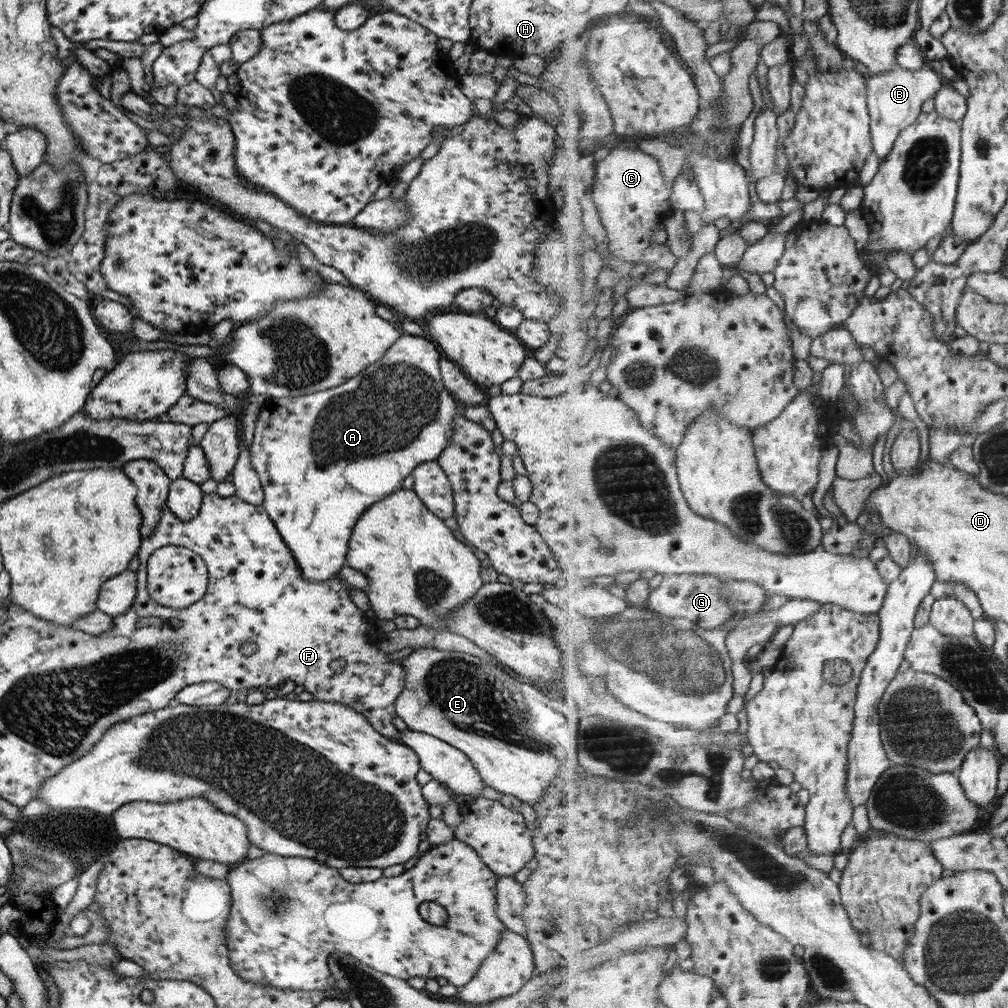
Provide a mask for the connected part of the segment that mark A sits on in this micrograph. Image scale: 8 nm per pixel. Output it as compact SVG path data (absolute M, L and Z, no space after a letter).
M399 336L395 342L385 350L384 356L377 362L373 362L367 368L363 368L359 374L338 384L337 386L318 390L312 394L297 397L267 398L261 405L259 414L253 423L253 439L249 446L250 465L258 477L262 492L264 493L263 507L269 520L273 521L279 536L285 546L289 548L301 576L308 581L316 583L320 580L329 579L331 575L339 572L344 564L350 532L358 516L374 502L384 499L392 492L401 489L404 478L419 464L434 461L444 446L449 442L450 426L453 417L457 416L455 400L451 398L445 385L441 382L438 372L439 352L435 346L417 338L417 336Z

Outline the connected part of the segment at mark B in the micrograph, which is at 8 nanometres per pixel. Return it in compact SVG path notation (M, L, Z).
M896 66L892 71L868 75L868 107L872 116L872 142L881 163L889 156L903 128L911 126L919 118L923 104L948 85L940 73L931 68L916 71Z

